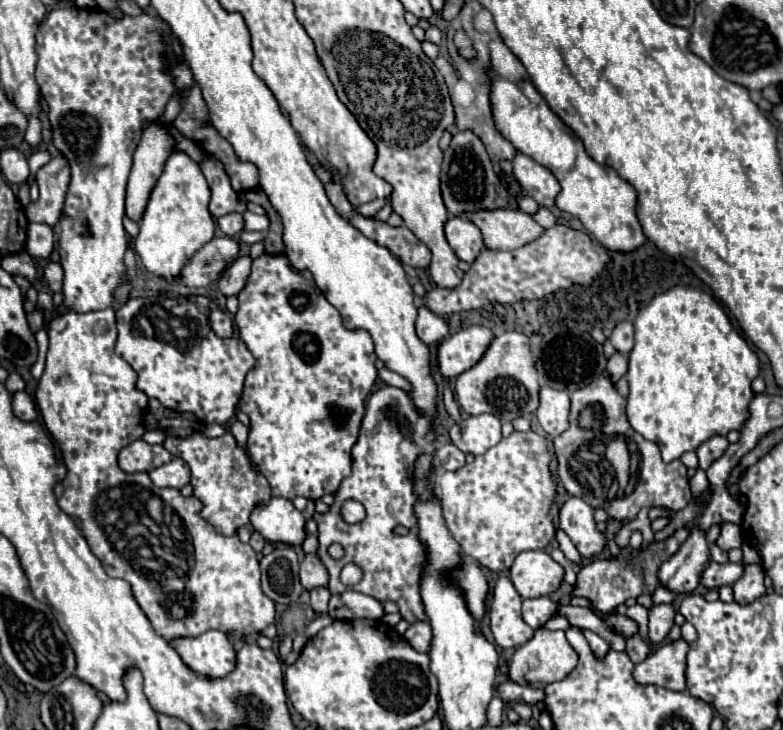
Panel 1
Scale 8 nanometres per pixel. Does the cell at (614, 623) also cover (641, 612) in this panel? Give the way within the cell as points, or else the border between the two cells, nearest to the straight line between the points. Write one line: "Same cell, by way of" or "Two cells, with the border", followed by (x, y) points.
Two cells, with the border (615, 612), (617, 614), (622, 614), (622, 616), (628, 616), (628, 618), (634, 620), (634, 622), (638, 624), (638, 633)

